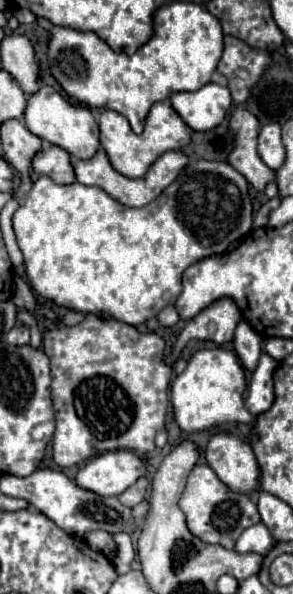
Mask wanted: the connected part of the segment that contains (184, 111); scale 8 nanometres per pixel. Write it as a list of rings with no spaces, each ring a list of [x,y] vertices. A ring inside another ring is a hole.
[[[208,83],[192,93],[174,93],[170,101],[184,123],[194,131],[218,127],[232,107],[230,89],[218,83]]]

